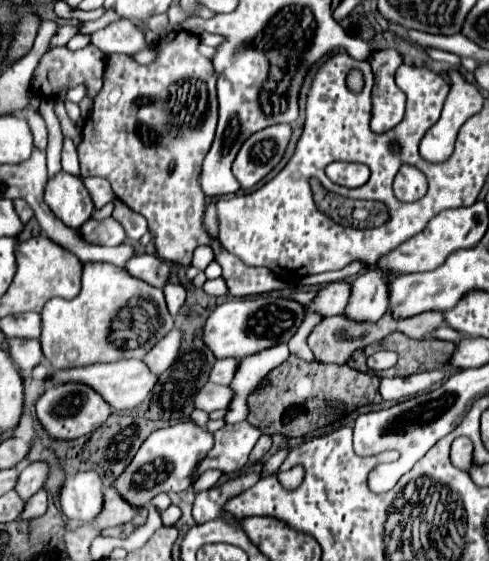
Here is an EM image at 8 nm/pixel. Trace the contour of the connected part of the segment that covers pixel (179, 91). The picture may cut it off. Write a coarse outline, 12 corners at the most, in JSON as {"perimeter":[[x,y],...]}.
{"perimeter":[[196,46],[106,62],[78,144],[160,260],[210,246],[232,296],[282,290],[204,228],[216,72]]}

